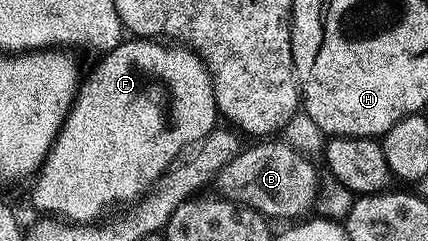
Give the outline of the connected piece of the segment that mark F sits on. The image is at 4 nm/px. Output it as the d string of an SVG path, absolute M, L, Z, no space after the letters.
M127 38L122 44L109 51L102 53L98 57L99 61L95 64L95 69L91 73L82 77L79 90L75 94L75 101L71 103L69 114L57 134L57 138L51 143L51 153L43 161L42 168L39 169L34 177L35 189L31 192L31 200L40 208L40 213L56 214L69 222L91 222L103 213L103 207L106 204L126 205L133 202L143 193L150 189L151 185L176 163L178 152L186 153L192 146L198 145L217 127L217 109L215 106L215 95L213 94L213 85L211 85L211 76L207 72L202 60L186 46L168 46L155 38Z

